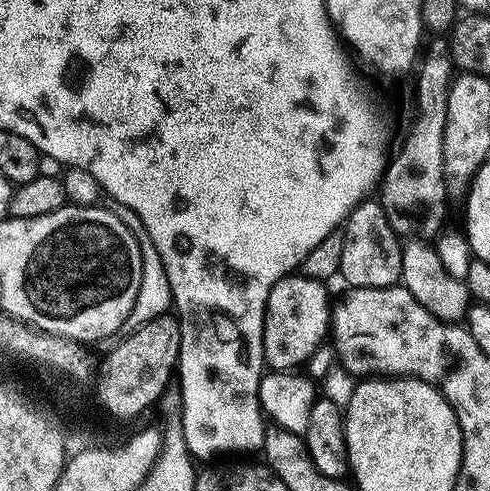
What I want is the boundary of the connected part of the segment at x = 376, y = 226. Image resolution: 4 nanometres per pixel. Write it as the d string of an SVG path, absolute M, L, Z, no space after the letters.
M363 201L355 207L346 218L342 236L344 237L344 253L340 257L338 275L346 282L347 288L363 287L364 289L380 289L395 286L402 278L402 245L394 232L391 216L386 214L378 201Z

